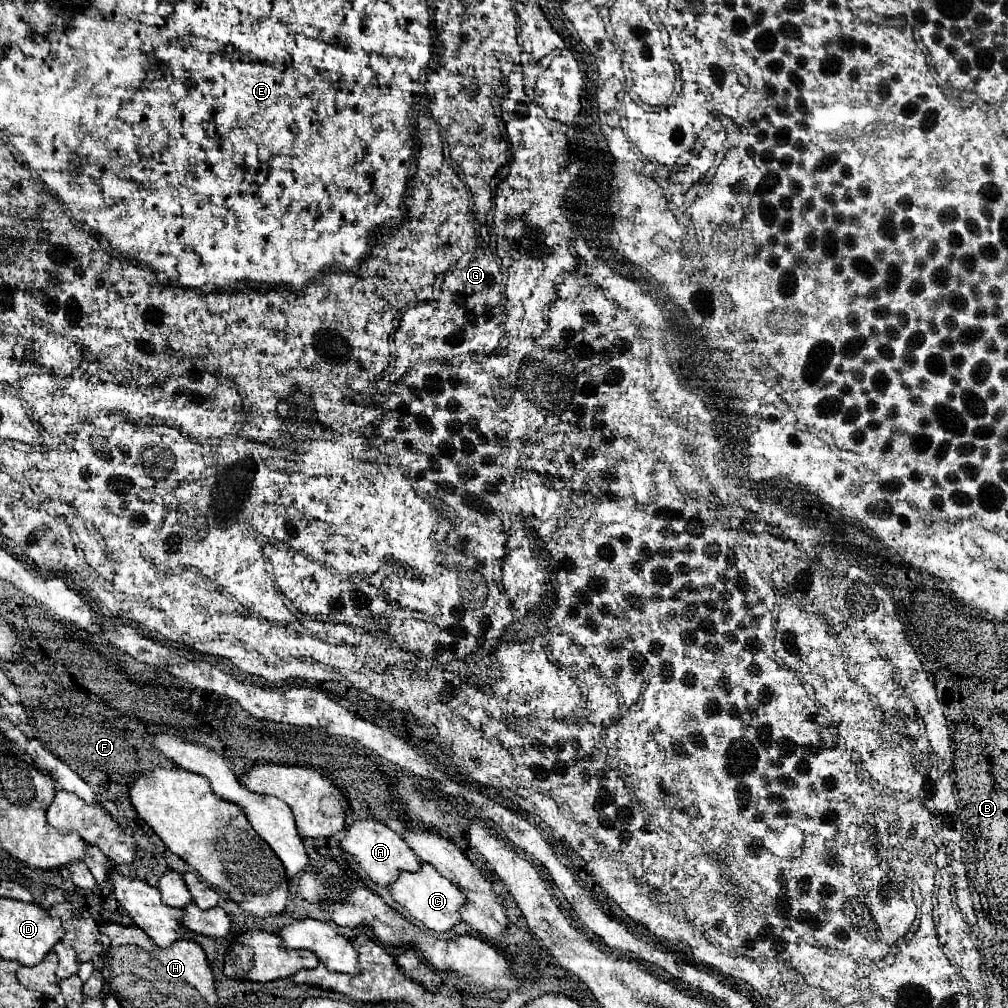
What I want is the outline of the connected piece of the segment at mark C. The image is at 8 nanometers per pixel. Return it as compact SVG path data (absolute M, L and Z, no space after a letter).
M422 863L418 871L402 871L396 881L388 885L392 899L402 905L414 919L426 925L426 929L434 933L442 933L452 929L460 921L460 903L464 901L464 895L456 885L452 885L446 877L442 877L430 863Z

